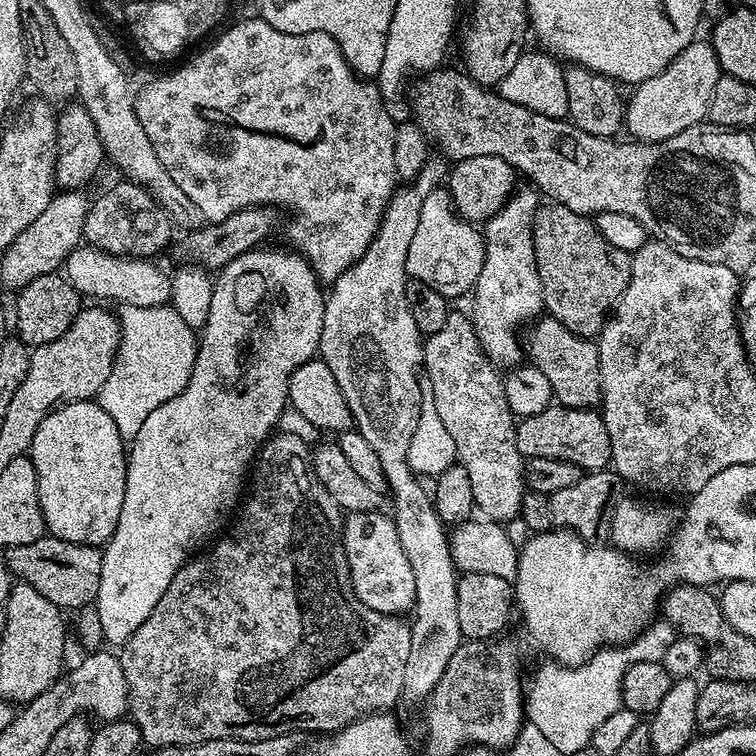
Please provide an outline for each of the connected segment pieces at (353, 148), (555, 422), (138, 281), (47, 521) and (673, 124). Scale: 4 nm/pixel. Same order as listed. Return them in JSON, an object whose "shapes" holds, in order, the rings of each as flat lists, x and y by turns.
{"shapes":[[[259,18,244,20,233,28,227,28,215,37,217,40,205,52,200,52,193,58,192,64,184,64,177,72,150,81,141,92,139,89,135,93,138,122,142,122,142,130,146,130,146,138,150,138,158,154,158,162,162,162,170,178,174,178,174,182,182,186,186,198,190,198,190,202,194,202,194,206,202,210,205,221,230,218,230,214,243,208,255,208,258,204,271,204,273,208,285,213,296,212,288,224,287,243,308,260,308,265,315,270,321,282,337,280,342,273,350,270,350,266,354,266,354,262,358,262,358,258,362,258,362,254,366,254,373,234,380,228,380,219,384,216,388,197,398,187,398,177,394,170,394,134,397,121,392,120,388,113,389,105,380,95,379,87,371,79,356,75,356,71,346,62,338,42,334,42,330,34,279,32]],[[553,406,542,414,525,416,516,426,516,445,521,457,558,458,574,462,582,470,604,470,611,465,612,447,606,422,599,411,592,408]],[[81,246,75,248,69,254,67,260,62,265,63,275,67,276,69,282,78,290,81,297,97,296,97,301,120,300,121,305,130,306,158,306,165,307,172,299,172,276,164,273,162,269,148,258,125,258,122,256,112,256,109,252,103,252,91,246]],[[95,399,75,400,72,404,62,404,49,412,38,426,30,455,34,462,34,470,38,474,38,498,42,506,45,529,66,542,93,546,107,544,122,514,128,473,126,442,118,434,114,418,110,418,110,414,106,414,106,410,102,410,102,406]],[[703,38,692,40,662,74,654,74,654,78,635,85,636,93,626,104,627,131,632,131,637,141,655,142,674,138,674,134,682,134,682,130,701,123,707,117,710,98,721,74,718,54,711,43]]]}

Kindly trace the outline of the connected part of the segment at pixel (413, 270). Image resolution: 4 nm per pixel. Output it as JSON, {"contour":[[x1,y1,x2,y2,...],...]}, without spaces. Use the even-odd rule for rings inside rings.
{"contour":[[438,186,426,194,426,202,422,202,422,214,418,218,418,230,414,230,414,239,410,241,404,263,404,271,409,277,426,282,426,286,434,286,434,290,444,296,455,298,475,289,478,274,482,274,483,261,483,231,457,212,452,205,452,195,443,187]]}

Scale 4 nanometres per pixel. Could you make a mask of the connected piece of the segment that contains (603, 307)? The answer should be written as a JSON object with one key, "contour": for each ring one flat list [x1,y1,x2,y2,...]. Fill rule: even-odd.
{"contour":[[548,202,541,206,534,218,534,230,534,258,542,282,547,315,553,316,558,322,562,322,562,326,566,326,571,332,577,332,579,336,599,337,601,330,608,323,616,301,630,282,631,255,618,250,618,246,610,246,610,242,602,238,602,234,589,217,570,210,565,204]]}

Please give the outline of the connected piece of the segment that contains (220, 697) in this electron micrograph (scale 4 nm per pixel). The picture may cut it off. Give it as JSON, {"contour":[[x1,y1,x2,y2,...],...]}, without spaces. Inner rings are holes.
{"contour":[[277,431,269,436,260,447,251,469,250,492,251,488,252,497,243,501,235,517,236,525,235,520,231,525,232,533,230,528,230,531,221,535,207,551,181,566,178,574,174,574,170,586,166,586,166,594,162,594,158,606,150,610,150,618,146,618,146,622,142,622,142,626,138,626,138,630,134,630,134,634,130,634,130,638,119,649,122,674,126,674,130,718,138,726,141,741,147,747,149,744,149,749,210,742,214,738,265,740,287,732,331,734,353,724,362,716,392,709,391,707,404,696,412,625,403,615,383,616,378,610,370,610,370,606,363,604,352,589,350,566,344,549,342,509,338,502,334,502,334,498,330,498,330,490,326,490,326,486,318,482,318,474,314,474,310,444,292,433]]}

